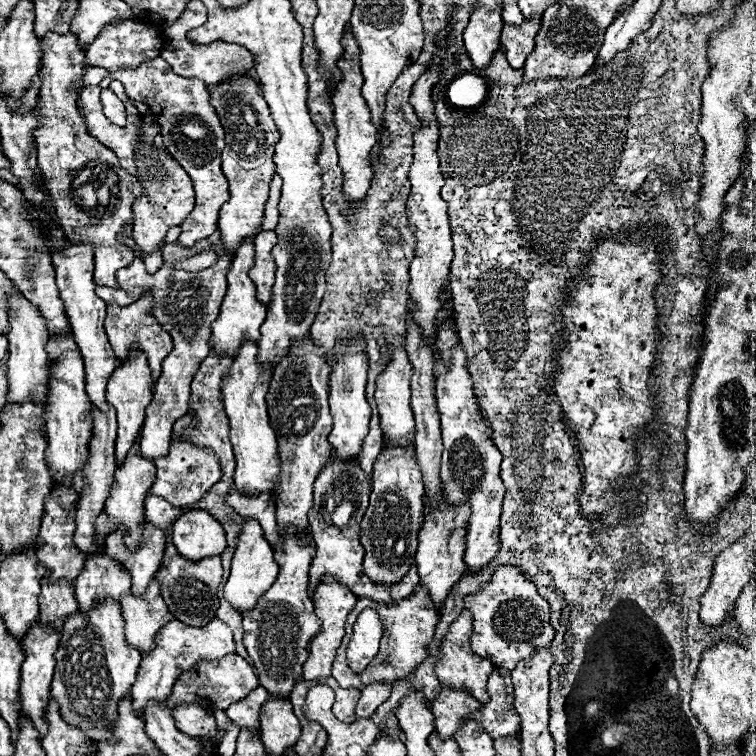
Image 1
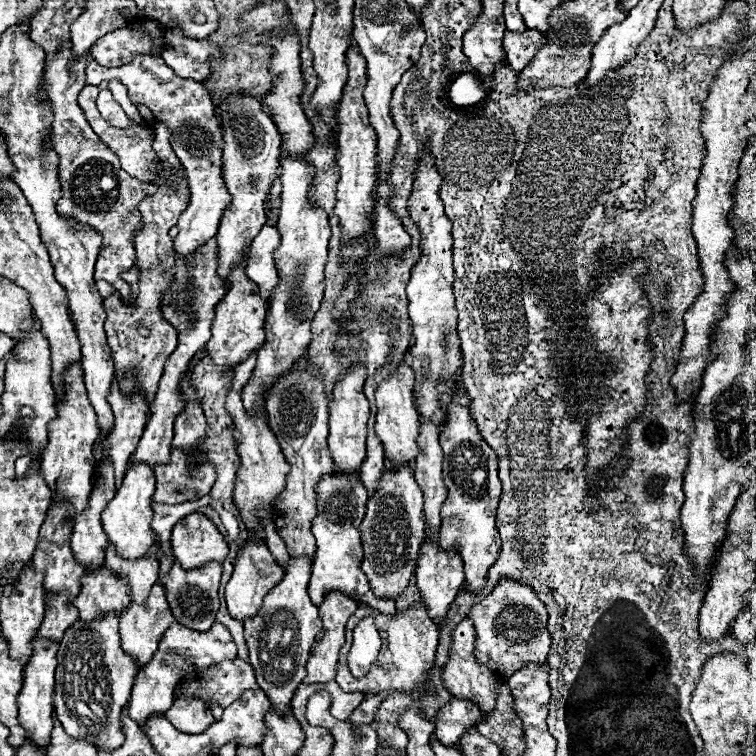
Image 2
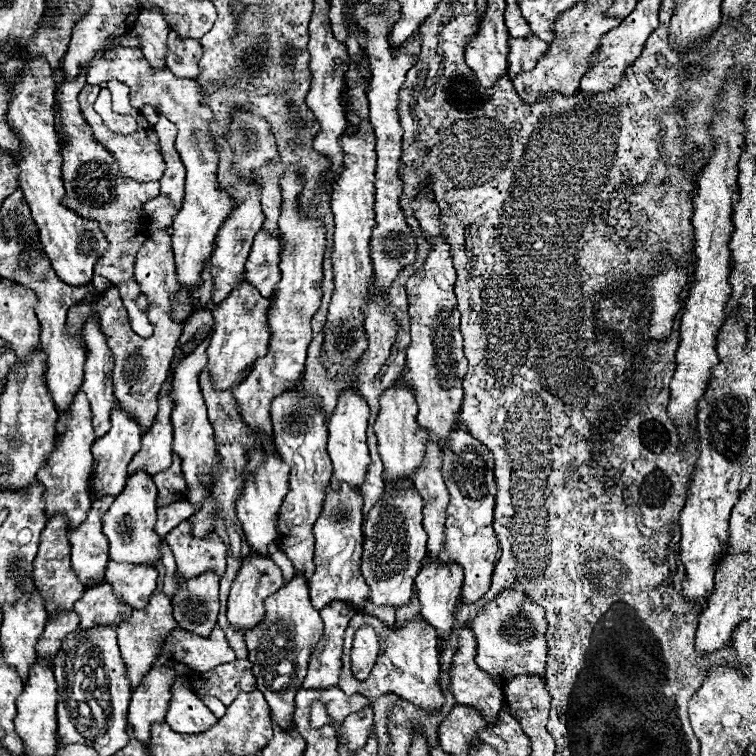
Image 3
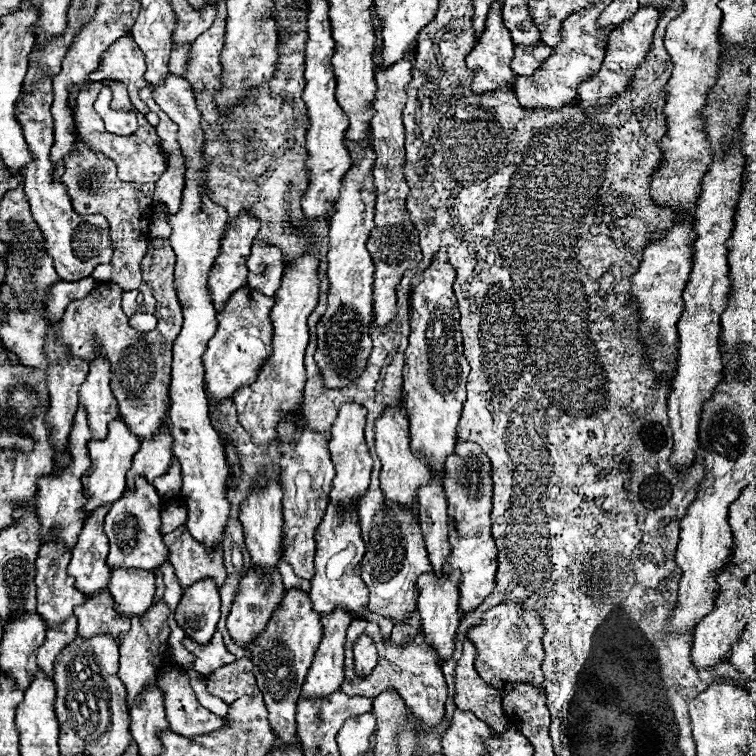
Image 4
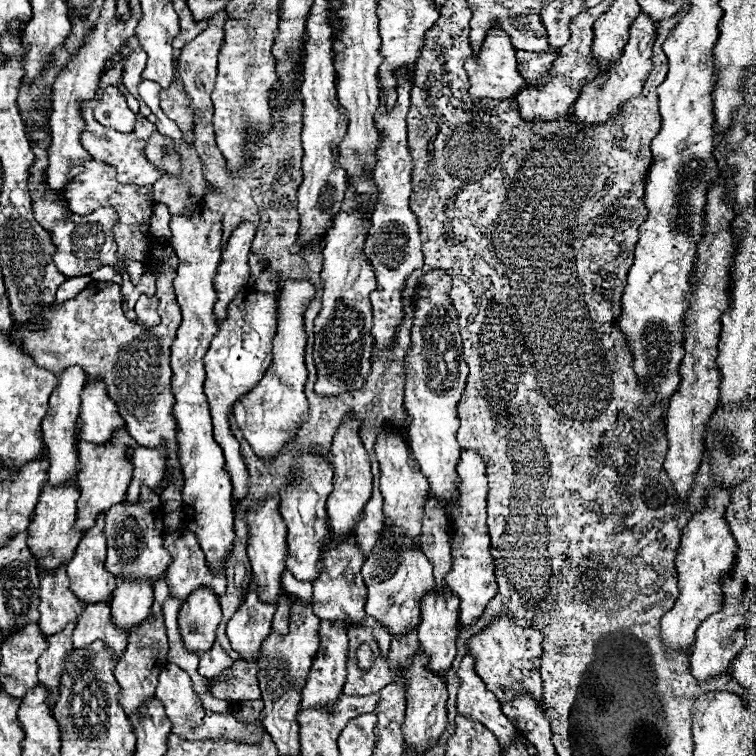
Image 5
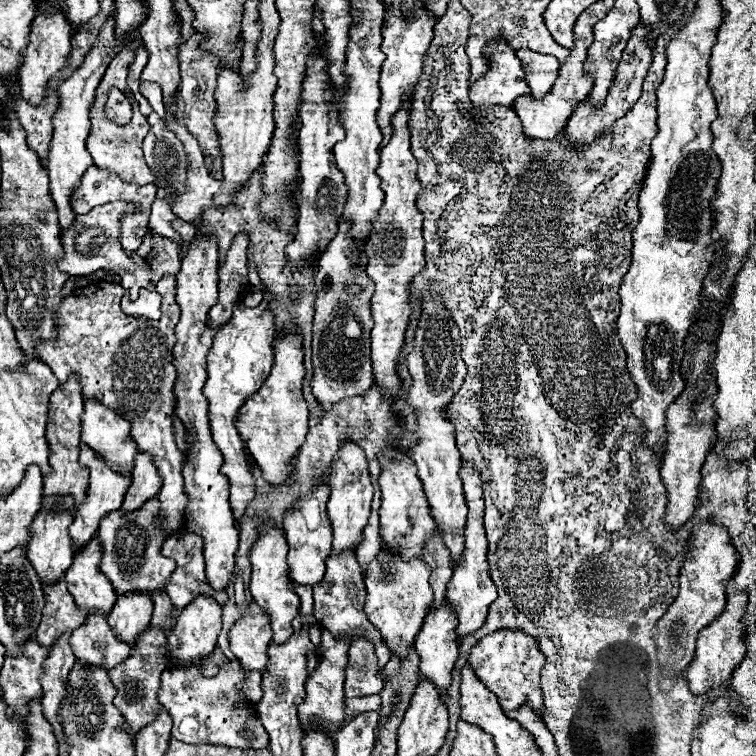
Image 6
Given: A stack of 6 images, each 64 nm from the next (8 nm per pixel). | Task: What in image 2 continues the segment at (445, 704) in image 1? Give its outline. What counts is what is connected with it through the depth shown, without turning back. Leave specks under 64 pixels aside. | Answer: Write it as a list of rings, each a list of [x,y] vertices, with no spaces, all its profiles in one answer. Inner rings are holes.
[[[452,698],[436,716],[436,738],[444,746],[454,746],[460,750],[460,738],[464,732],[468,732],[472,726],[480,724],[482,712],[476,704],[468,700]]]

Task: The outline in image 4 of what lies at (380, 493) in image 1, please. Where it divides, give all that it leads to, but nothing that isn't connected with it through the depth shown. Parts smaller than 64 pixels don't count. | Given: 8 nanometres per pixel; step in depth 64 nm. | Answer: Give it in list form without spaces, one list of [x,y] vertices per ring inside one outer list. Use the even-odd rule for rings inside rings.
[[[390,504],[374,518],[374,524],[382,528],[374,528],[370,532],[370,546],[362,560],[362,580],[370,590],[368,608],[374,610],[374,614],[388,616],[394,624],[398,624],[414,614],[416,598],[420,592],[416,582],[422,574],[430,574],[432,566],[424,550],[424,538],[418,526],[418,516],[412,510],[404,510],[396,504]]]

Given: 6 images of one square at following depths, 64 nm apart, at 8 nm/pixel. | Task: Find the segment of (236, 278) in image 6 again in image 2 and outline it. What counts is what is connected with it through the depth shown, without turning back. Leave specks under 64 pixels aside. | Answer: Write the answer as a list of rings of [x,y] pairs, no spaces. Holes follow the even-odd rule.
[[[228,96],[220,106],[220,118],[224,128],[224,182],[228,192],[232,194],[232,202],[228,204],[220,228],[216,234],[218,242],[218,274],[224,280],[226,290],[230,288],[230,270],[240,264],[250,248],[252,238],[266,224],[264,200],[270,190],[272,180],[280,168],[280,132],[276,124],[268,118],[266,112],[260,110],[260,102],[252,96]],[[258,146],[258,148],[252,148]]]

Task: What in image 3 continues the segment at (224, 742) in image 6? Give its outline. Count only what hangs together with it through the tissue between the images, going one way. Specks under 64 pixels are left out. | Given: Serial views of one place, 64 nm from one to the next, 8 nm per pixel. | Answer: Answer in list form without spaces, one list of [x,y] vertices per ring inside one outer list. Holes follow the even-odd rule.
[[[176,676],[170,690],[172,698],[166,712],[166,722],[172,730],[182,734],[200,734],[218,722],[218,718],[190,690],[186,676]]]

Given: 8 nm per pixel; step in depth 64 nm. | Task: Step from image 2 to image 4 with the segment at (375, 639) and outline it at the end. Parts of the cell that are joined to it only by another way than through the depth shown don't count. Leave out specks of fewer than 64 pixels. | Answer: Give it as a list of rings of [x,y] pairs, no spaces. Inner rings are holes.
[[[360,636],[354,644],[354,664],[356,664],[356,674],[368,676],[372,668],[376,666],[376,648],[370,636]]]

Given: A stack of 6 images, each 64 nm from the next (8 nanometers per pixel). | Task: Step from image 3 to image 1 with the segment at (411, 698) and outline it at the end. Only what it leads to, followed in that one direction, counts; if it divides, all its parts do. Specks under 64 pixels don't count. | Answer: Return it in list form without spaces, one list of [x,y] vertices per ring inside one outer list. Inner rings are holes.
[[[416,586],[416,592],[412,596],[408,596],[406,600],[400,600],[400,602],[392,604],[390,608],[376,604],[380,622],[384,626],[382,648],[380,648],[378,656],[373,658],[370,664],[368,664],[368,668],[362,674],[354,674],[348,668],[348,662],[346,662],[346,648],[348,648],[348,642],[350,642],[350,636],[352,636],[352,624],[356,622],[360,610],[364,610],[368,606],[372,606],[370,600],[364,600],[364,598],[358,600],[356,608],[348,614],[348,620],[346,620],[346,636],[342,640],[342,646],[340,646],[338,656],[334,660],[334,666],[332,666],[332,676],[338,680],[338,684],[342,688],[358,688],[358,690],[362,690],[364,686],[370,686],[372,682],[394,684],[398,678],[400,680],[408,678],[416,670],[416,666],[422,664],[428,658],[428,646],[434,640],[434,630],[436,630],[438,614],[436,614],[436,608],[434,608],[434,604],[432,604],[432,600],[428,596],[428,590],[422,588],[422,586]]]

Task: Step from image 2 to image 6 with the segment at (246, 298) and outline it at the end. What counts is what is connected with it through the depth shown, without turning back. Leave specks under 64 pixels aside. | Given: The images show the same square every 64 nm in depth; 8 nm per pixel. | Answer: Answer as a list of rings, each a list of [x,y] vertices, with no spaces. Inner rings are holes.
[[[264,294],[264,300],[256,308],[248,308],[242,302],[234,306],[232,320],[224,324],[214,336],[214,346],[208,354],[208,380],[204,386],[204,396],[208,400],[208,418],[212,440],[224,456],[222,474],[230,482],[230,508],[234,514],[234,522],[240,524],[246,514],[248,504],[256,496],[252,466],[246,452],[246,444],[236,430],[236,418],[240,406],[256,394],[256,388],[262,386],[264,378],[268,378],[274,364],[274,316],[268,312],[270,294]]]

